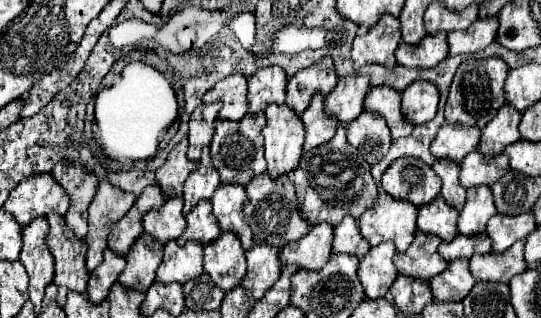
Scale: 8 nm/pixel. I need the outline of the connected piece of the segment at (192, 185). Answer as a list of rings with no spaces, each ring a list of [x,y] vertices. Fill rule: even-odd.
[[[205,149],[197,169],[191,171],[191,175],[185,181],[185,187],[183,187],[183,199],[185,199],[183,213],[187,215],[201,199],[211,199],[211,195],[215,193],[215,189],[219,185],[221,185],[219,173],[215,171],[215,167],[211,163],[209,149]]]

